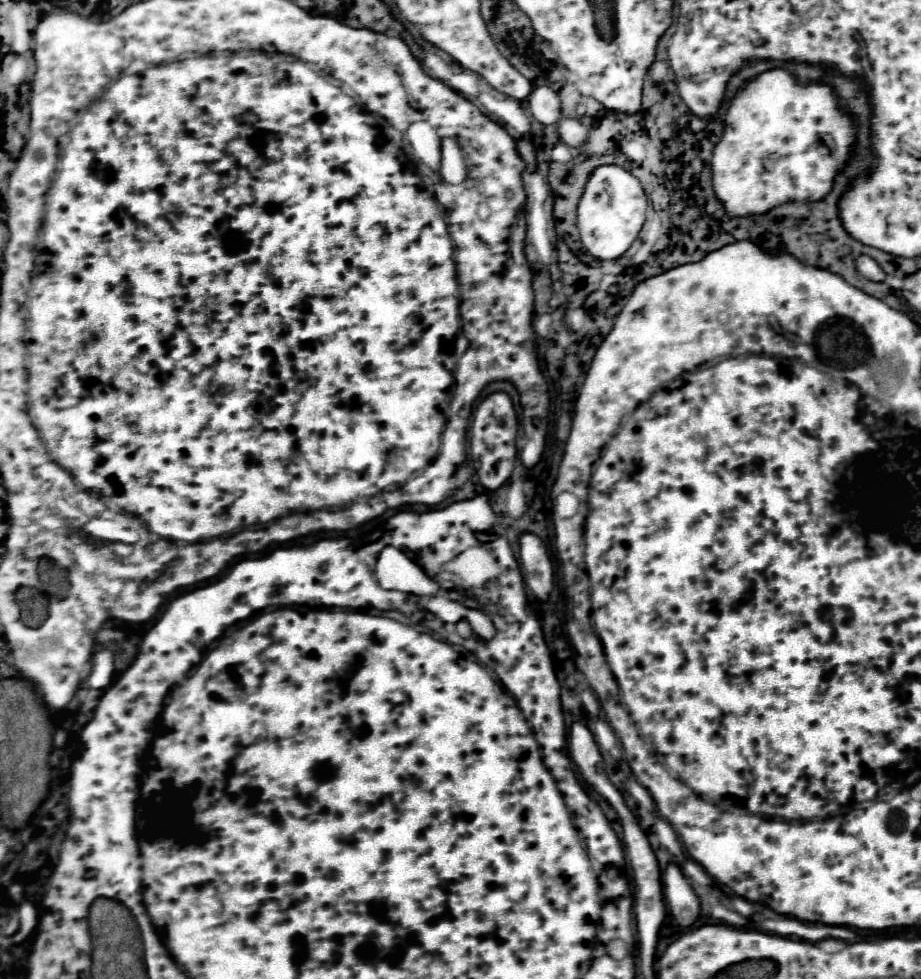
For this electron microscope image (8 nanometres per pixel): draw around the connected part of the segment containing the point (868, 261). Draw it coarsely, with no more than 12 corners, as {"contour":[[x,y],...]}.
{"contour":[[858,256],[858,272],[872,282],[886,278],[870,256]]}

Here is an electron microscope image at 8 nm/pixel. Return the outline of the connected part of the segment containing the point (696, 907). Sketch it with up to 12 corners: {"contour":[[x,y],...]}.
{"contour":[[678,864],[664,868],[668,912],[684,928],[700,916],[700,900]]}

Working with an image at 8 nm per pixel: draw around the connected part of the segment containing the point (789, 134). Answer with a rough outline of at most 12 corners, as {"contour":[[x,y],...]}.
{"contour":[[782,68],[732,100],[712,154],[730,216],[822,200],[856,136]]}

